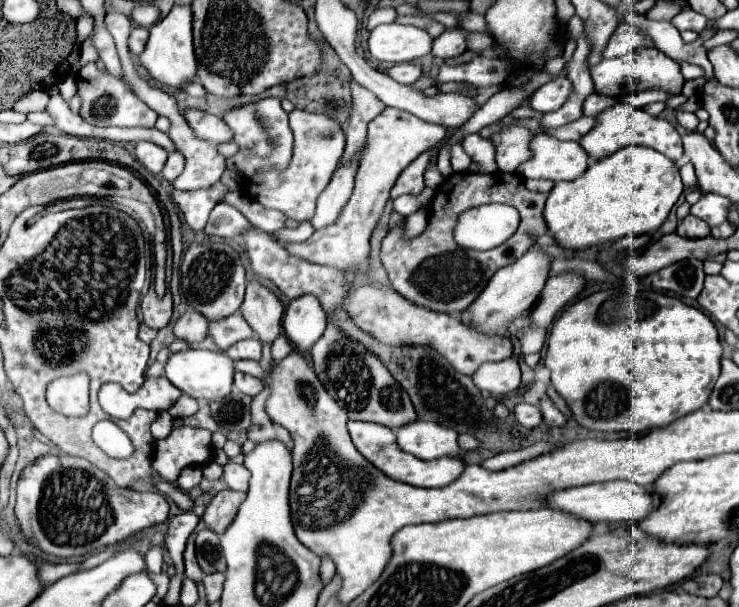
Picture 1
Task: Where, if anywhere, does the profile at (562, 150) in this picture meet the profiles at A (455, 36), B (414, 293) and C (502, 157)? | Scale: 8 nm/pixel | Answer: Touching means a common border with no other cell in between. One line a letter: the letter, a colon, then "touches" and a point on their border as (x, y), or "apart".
A: apart
B: touches (520, 175)
C: touches (529, 156)

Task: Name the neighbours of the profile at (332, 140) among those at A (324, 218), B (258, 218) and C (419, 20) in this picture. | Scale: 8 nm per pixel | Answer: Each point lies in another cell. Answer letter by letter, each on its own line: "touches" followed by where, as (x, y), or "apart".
A: touches (322, 191)
B: touches (262, 205)
C: apart

